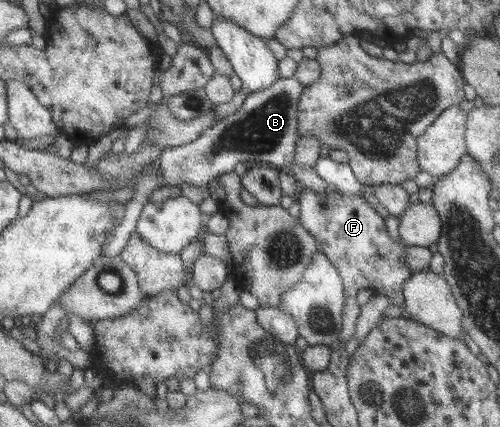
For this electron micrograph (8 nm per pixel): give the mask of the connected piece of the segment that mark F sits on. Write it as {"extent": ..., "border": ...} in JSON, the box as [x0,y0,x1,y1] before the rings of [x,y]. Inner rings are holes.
{"extent":[295,188,413,345],"border":[[[302,188],[295,200],[300,204],[298,220],[309,229],[309,233],[318,241],[319,249],[339,268],[341,275],[344,277],[345,314],[341,333],[341,342],[344,345],[355,334],[355,326],[360,312],[360,307],[357,303],[359,290],[373,290],[378,295],[387,296],[392,304],[398,305],[401,308],[404,306],[403,284],[413,273],[403,259],[405,248],[408,246],[400,238],[398,243],[390,238],[388,231],[386,231],[386,226],[384,226],[384,218],[376,210],[372,210],[368,206],[368,202],[364,199],[363,194],[347,196],[339,194],[336,190],[313,191],[309,188]]]}

